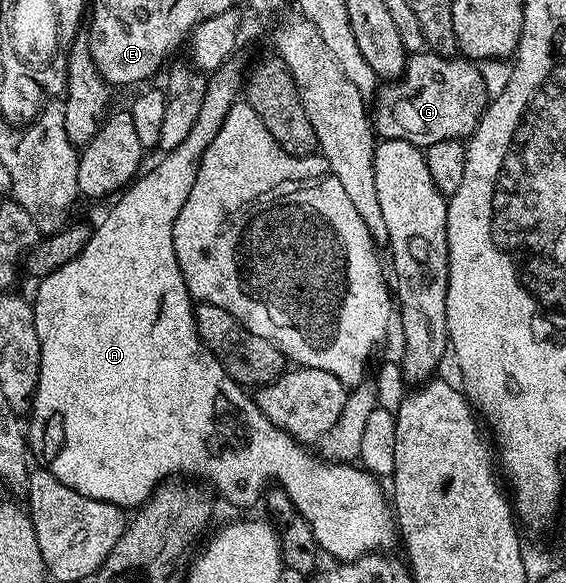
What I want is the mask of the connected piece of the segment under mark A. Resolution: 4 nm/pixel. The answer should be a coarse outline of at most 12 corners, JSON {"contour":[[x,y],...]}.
{"contour":[[245,70],[37,284],[30,445],[125,511],[275,483],[340,563],[363,467],[274,427],[196,330],[174,219]]}

